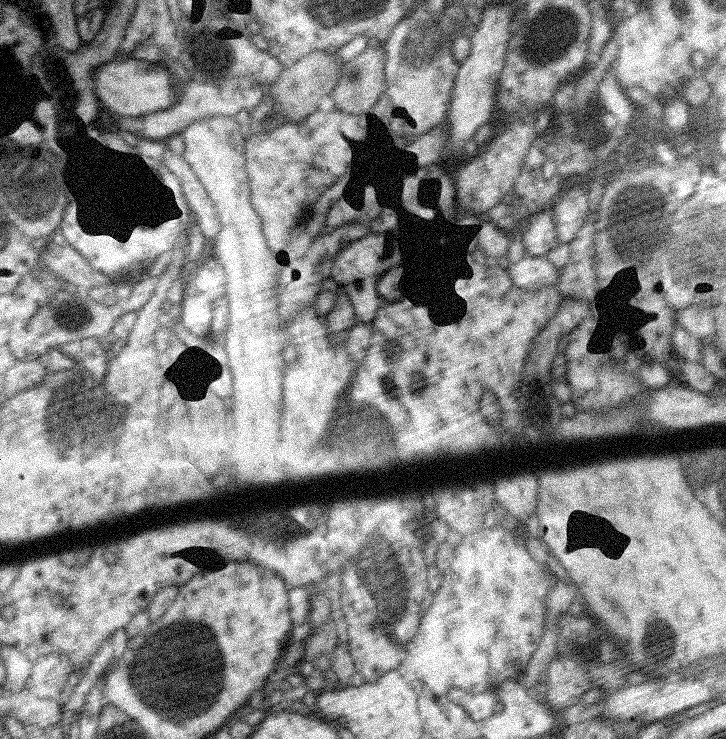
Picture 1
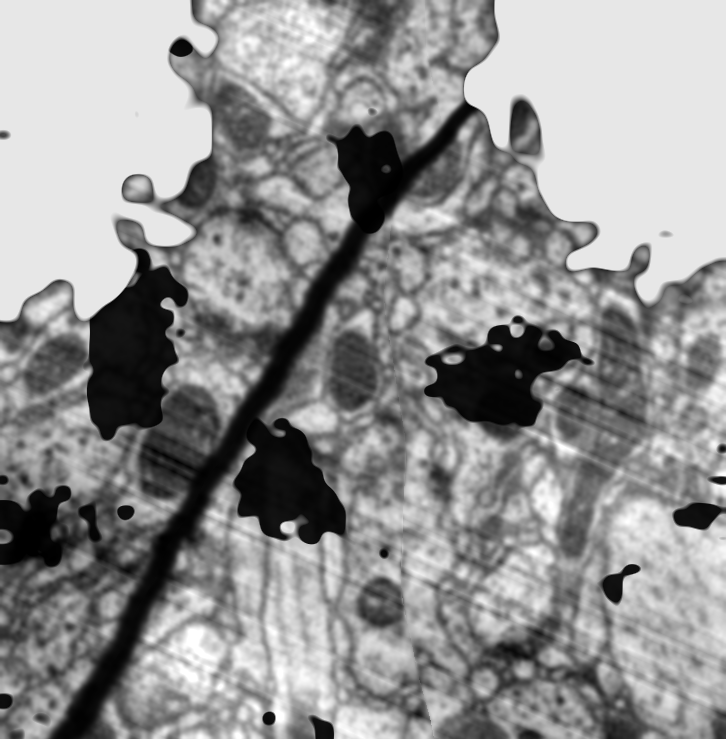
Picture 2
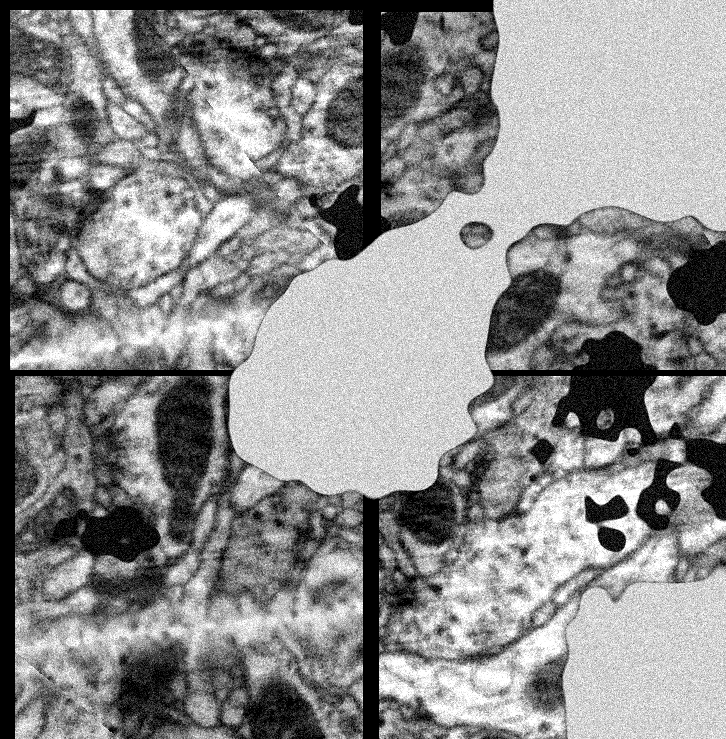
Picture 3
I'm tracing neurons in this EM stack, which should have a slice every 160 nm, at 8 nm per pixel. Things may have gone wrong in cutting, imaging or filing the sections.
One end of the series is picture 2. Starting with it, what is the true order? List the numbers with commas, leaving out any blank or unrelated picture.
2, 1, 3

